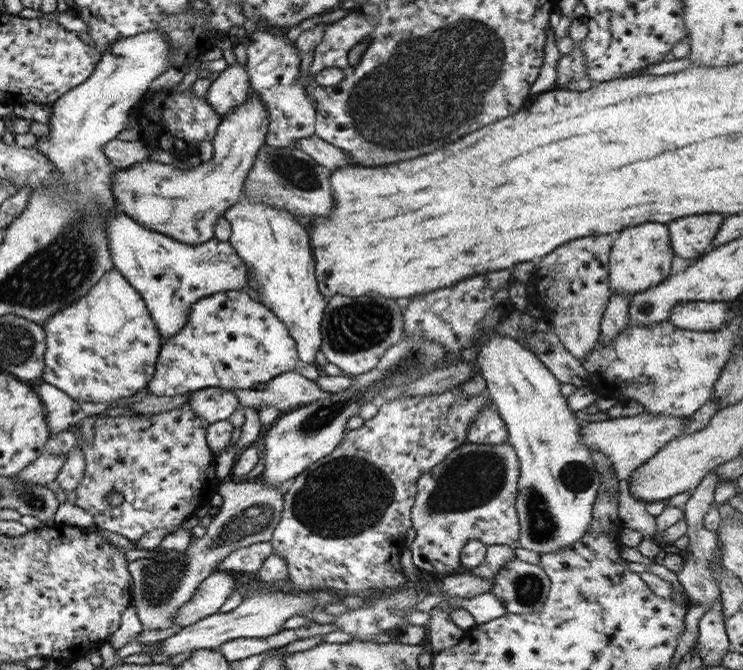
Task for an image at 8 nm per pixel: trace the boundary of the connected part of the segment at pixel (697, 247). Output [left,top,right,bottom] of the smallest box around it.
[666,214,721,261]

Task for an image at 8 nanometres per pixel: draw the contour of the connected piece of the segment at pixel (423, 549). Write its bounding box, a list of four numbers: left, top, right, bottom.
[410,442,519,574]

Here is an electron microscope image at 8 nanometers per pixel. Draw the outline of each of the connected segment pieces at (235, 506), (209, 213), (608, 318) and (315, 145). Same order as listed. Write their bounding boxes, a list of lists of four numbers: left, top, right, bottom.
[[127,479,283,630],[111,91,267,247],[599,294,631,344],[295,134,352,172]]

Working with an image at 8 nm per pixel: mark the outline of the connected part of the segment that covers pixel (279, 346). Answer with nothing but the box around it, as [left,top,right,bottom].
[146,290,299,396]

